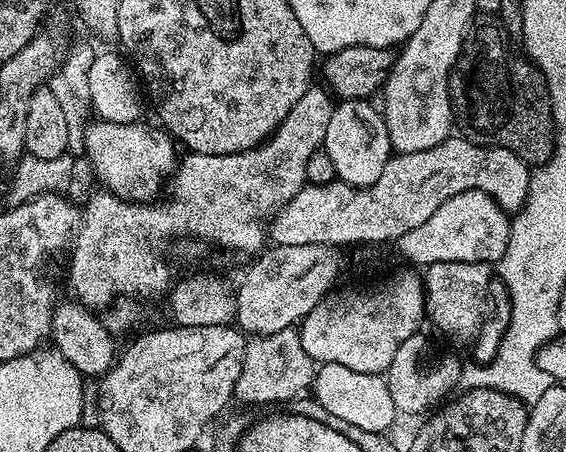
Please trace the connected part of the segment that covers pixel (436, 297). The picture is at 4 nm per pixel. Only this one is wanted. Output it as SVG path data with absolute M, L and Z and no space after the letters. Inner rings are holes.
M435 262L424 270L425 316L449 337L469 345L481 333L480 317L489 301L489 280L495 273L483 262Z

